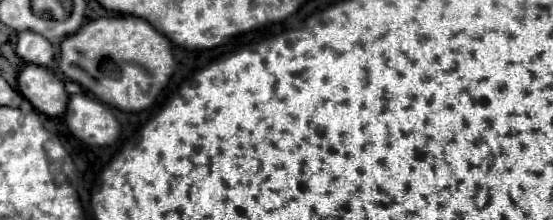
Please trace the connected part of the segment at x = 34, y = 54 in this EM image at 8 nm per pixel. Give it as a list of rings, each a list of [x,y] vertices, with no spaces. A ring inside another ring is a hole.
[[[20,32],[18,34],[18,46],[16,46],[16,54],[28,62],[28,64],[40,64],[40,66],[48,66],[50,60],[54,58],[54,48],[52,44],[36,32]]]

